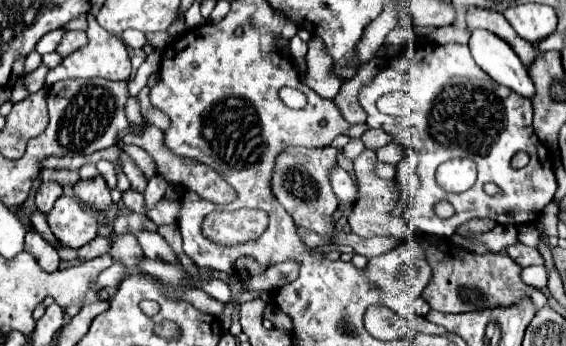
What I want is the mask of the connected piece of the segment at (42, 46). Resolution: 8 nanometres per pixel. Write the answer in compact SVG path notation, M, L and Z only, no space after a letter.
M64 28L48 32L37 43L35 50L42 56L55 51L65 32Z

